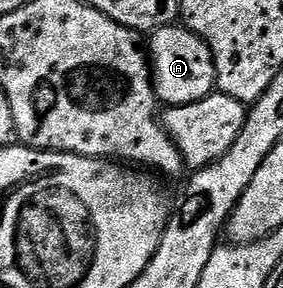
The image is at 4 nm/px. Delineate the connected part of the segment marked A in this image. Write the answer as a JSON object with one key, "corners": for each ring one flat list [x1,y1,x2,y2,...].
{"corners":[[174,24,152,31,150,38,153,39,148,39,147,53,158,103,166,107,195,104,217,90,213,53,198,34,192,34,184,25]]}

